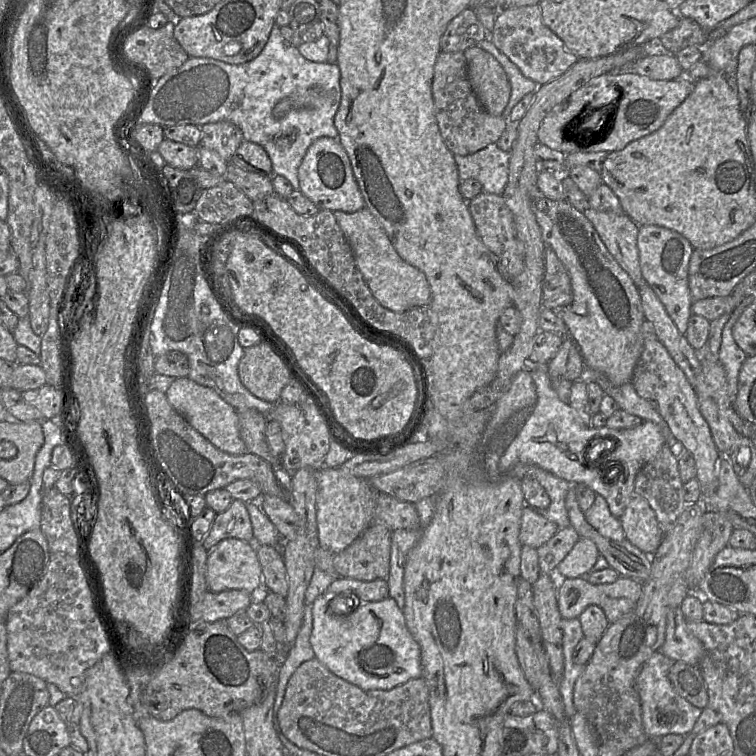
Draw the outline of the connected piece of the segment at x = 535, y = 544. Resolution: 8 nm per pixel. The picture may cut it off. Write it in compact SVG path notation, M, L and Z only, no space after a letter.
M525 505L522 509L519 540L522 546L538 549L549 541L560 528L558 525Z

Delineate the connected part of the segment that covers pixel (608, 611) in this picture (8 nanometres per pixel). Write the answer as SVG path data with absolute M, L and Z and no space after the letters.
M624 576L609 584L591 584L586 577L558 579L558 607L565 619L579 618L588 606L597 605L603 609L609 623L614 623L634 610L642 593L641 583Z

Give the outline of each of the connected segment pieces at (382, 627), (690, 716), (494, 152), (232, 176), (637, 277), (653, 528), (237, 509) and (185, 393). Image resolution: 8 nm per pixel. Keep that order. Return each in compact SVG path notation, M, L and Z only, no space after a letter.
M326 590L323 594L318 596L311 605L313 612L313 628L310 636L310 644L315 653L315 658L324 664L332 673L364 690L390 690L411 679L422 678L420 646L407 628L403 610L399 608L397 602L392 597L388 596L379 601L362 602L353 611L346 615L331 613L328 609L330 602L331 601L327 601Z
M655 651L637 676L636 689L641 702L643 729L648 739L659 739L669 734L686 736L691 733L702 713L703 709L681 697L672 686L669 680L669 670L674 663L673 659L660 651Z
M495 143L468 155L454 155L460 183L468 178L478 180L483 192L501 195L508 183L511 152L502 151Z
M227 162L225 179L233 183L251 201L256 201L274 193L272 176L260 175Z
M586 209L583 214L592 223L608 251L628 273L636 286L644 284L637 247L640 225L625 213Z
M633 493L619 518L626 539L645 554L655 554L664 538L655 511L647 501Z
M234 499L230 506L223 512L217 513L213 524L203 539L202 542L203 546L207 551L209 551L212 547L218 544L221 540L227 538L237 538L243 541L250 541L253 539L253 527L250 521L250 515L246 508L246 503L242 500Z
M180 377L175 378L165 394L173 408L218 449L236 455L251 453L247 452L246 445L240 435L237 410L215 390L200 385L189 377Z

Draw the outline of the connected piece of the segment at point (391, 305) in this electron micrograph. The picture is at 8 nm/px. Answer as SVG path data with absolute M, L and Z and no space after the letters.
M366 207L353 213L334 211L333 214L351 247L357 267L382 306L394 312L429 306L431 289L425 274L399 256L383 227Z

